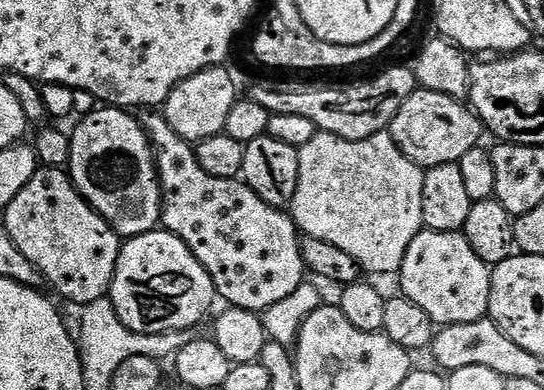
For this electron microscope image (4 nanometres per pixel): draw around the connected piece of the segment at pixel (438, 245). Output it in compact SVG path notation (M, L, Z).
M422 230L407 246L407 254L401 263L400 295L411 298L425 313L431 314L433 323L438 326L462 324L484 320L489 315L489 295L491 294L491 268L471 250L467 238L461 232L430 232Z

